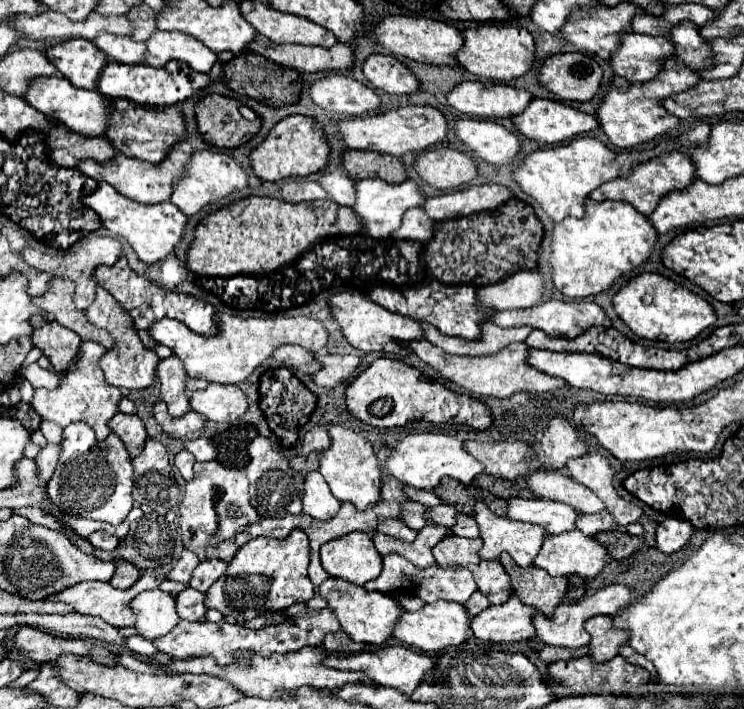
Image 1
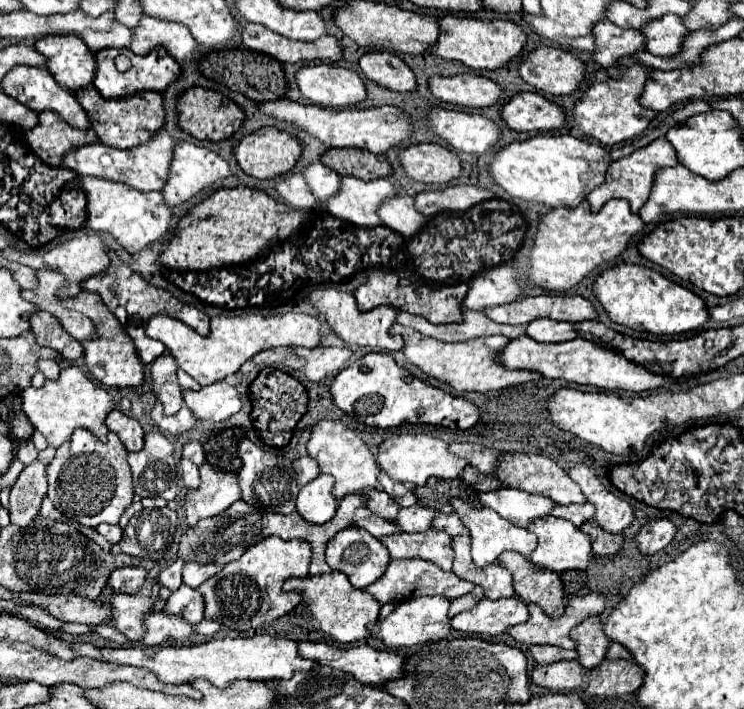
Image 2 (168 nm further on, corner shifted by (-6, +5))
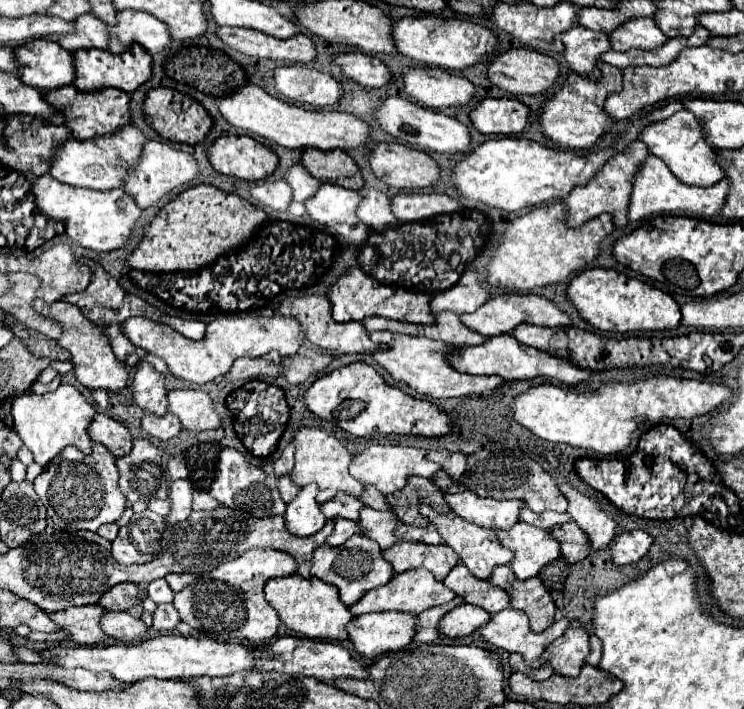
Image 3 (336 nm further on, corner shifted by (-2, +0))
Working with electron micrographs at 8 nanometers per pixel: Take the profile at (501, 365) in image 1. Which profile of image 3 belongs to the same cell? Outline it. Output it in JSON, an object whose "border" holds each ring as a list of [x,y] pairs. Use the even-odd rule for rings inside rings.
{"border":[[[373,332],[369,338],[379,346],[379,350],[371,352],[375,362],[383,370],[387,370],[397,382],[405,382],[409,388],[417,390],[419,394],[425,394],[431,398],[453,398],[453,396],[479,394],[503,384],[499,376],[471,376],[471,374],[461,374],[453,370],[447,364],[447,352],[451,350],[451,346],[443,342],[429,340],[423,336],[397,334],[397,332]]]}

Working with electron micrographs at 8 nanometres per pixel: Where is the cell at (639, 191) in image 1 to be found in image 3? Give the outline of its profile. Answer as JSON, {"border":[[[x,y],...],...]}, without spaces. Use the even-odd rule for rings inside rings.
{"border":[[[635,140],[621,154],[607,160],[603,164],[603,168],[591,178],[589,184],[575,186],[571,190],[571,194],[561,200],[563,206],[567,206],[567,226],[581,226],[589,218],[595,218],[597,214],[603,214],[603,212],[607,212],[607,214],[611,214],[611,218],[615,218],[615,228],[627,226],[627,204],[629,204],[631,188],[633,188],[633,176],[641,166],[639,162],[643,162],[647,158],[647,154],[649,154],[647,146],[639,140]]]}

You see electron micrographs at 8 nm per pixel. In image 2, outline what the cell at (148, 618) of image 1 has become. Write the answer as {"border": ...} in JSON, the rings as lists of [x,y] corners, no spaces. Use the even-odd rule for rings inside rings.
{"border":[[[113,593],[109,601],[113,607],[111,619],[115,621],[115,629],[125,633],[131,641],[139,641],[143,637],[143,615],[155,613],[159,595],[145,597],[141,593],[135,593],[135,595]]]}

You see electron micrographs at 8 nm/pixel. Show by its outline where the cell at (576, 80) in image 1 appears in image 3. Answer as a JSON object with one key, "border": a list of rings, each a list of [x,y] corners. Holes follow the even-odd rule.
{"border":[[[511,48],[507,52],[501,52],[499,56],[495,56],[493,60],[489,60],[485,64],[485,72],[491,84],[495,84],[497,88],[505,90],[507,94],[539,94],[547,88],[551,88],[559,76],[559,64],[547,56],[541,54],[537,50],[531,48]]]}

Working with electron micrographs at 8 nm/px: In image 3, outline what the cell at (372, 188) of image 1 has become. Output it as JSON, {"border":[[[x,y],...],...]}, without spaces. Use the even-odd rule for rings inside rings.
{"border":[[[321,184],[315,196],[307,200],[305,210],[309,218],[329,234],[337,234],[337,238],[347,244],[361,244],[363,238],[367,238],[369,228],[355,216],[359,200],[361,196],[355,190]]]}

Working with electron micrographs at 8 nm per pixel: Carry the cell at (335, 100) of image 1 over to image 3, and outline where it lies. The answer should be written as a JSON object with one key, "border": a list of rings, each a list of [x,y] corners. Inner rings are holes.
{"border":[[[279,66],[279,68],[275,68],[273,80],[275,80],[275,88],[277,88],[279,94],[283,94],[283,96],[287,96],[291,100],[297,100],[297,102],[311,104],[313,108],[331,106],[341,96],[341,84],[335,78],[331,78],[325,72],[305,68],[305,66]]]}

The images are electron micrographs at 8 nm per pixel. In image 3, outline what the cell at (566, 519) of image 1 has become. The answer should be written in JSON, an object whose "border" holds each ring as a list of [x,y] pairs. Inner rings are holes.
{"border":[[[471,490],[445,494],[445,502],[451,506],[453,514],[457,514],[467,522],[473,522],[483,528],[501,528],[501,530],[513,526],[517,522],[519,510],[523,508],[523,502],[479,498]]]}

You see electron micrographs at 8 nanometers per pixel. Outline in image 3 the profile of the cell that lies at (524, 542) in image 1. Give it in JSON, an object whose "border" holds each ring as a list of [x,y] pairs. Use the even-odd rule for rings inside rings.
{"border":[[[421,506],[419,512],[421,512],[423,518],[427,518],[427,520],[439,530],[439,536],[443,538],[443,542],[445,542],[447,546],[451,546],[451,548],[459,554],[459,558],[465,562],[465,566],[469,568],[469,572],[471,572],[475,578],[487,580],[487,578],[491,576],[491,572],[493,572],[495,566],[501,566],[501,564],[509,564],[509,562],[511,562],[511,558],[513,558],[513,556],[511,556],[511,550],[507,550],[505,546],[501,546],[501,544],[497,542],[493,530],[489,530],[489,528],[479,528],[479,526],[475,526],[475,524],[471,524],[471,522],[465,522],[463,518],[455,516],[453,512],[439,514],[439,512],[435,512],[431,506]]]}

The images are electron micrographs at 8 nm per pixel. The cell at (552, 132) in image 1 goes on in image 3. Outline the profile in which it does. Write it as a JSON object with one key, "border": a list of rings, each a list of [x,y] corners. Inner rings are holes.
{"border":[[[483,98],[469,112],[481,134],[521,134],[529,126],[529,108],[513,98]]]}

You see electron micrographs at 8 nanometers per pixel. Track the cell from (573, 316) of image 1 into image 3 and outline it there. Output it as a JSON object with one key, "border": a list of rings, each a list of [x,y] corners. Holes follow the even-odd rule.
{"border":[[[499,294],[495,298],[489,298],[481,308],[477,308],[471,314],[461,314],[459,316],[461,322],[483,334],[483,336],[499,336],[499,334],[509,334],[515,330],[515,326],[527,322],[527,324],[535,324],[535,326],[551,326],[551,328],[559,328],[559,326],[569,326],[571,318],[567,314],[563,314],[551,300],[543,298],[543,296],[533,296],[533,294]]]}

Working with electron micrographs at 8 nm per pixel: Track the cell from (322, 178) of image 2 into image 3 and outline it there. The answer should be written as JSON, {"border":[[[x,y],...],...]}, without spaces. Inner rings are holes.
{"border":[[[301,164],[291,166],[285,174],[283,180],[287,180],[287,184],[293,190],[293,200],[295,202],[305,202],[307,198],[311,198],[315,194],[315,190],[319,188],[319,180],[315,180]]]}

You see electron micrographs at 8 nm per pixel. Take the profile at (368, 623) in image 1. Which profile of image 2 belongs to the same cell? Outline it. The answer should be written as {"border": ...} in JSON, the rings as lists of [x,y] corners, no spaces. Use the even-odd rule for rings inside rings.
{"border":[[[331,571],[325,575],[317,575],[317,577],[305,577],[305,579],[287,579],[283,585],[285,591],[299,591],[303,601],[301,605],[297,605],[295,613],[311,619],[311,625],[315,625],[317,629],[329,633],[333,639],[355,639],[361,641],[365,637],[369,637],[369,623],[377,621],[379,609],[381,605],[375,601],[375,597],[371,597],[367,591],[359,591],[355,589],[349,579],[339,573],[339,571]]]}

